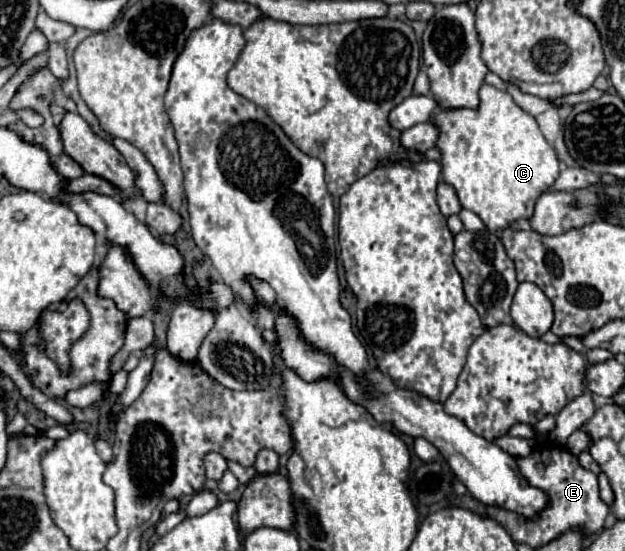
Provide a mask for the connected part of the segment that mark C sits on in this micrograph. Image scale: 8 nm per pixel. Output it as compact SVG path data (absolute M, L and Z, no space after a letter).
M485 83L479 89L479 105L475 109L439 109L429 117L429 123L439 129L435 147L441 151L441 179L457 191L465 209L483 219L489 231L505 229L517 219L529 219L537 197L559 177L557 155L539 131L535 117L523 111L507 91L499 91Z

